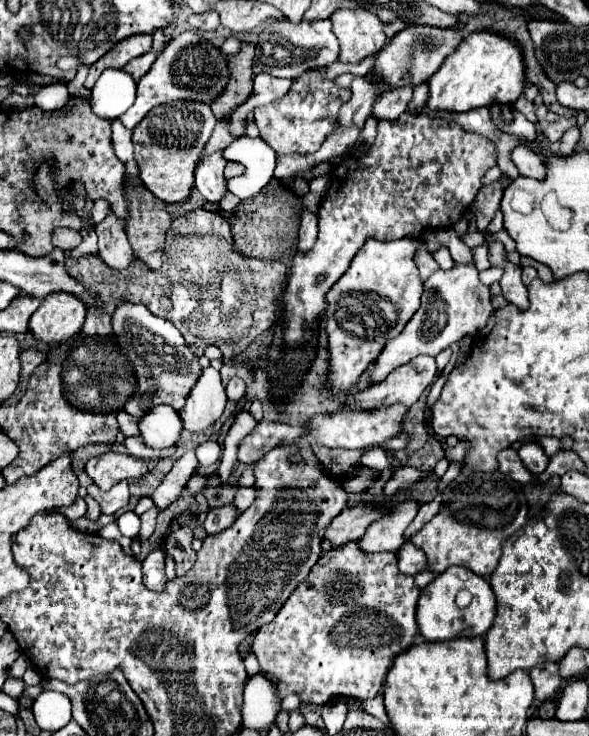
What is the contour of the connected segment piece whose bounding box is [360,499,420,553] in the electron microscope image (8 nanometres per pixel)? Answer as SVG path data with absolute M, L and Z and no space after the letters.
M406 499L396 503L386 515L376 519L360 539L360 547L366 553L372 551L398 551L404 545L404 533L412 519L416 517L420 503L416 499Z

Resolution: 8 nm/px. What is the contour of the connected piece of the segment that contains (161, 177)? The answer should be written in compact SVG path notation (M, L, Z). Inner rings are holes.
M186 99L154 107L146 119L134 127L132 143L134 159L140 167L140 179L158 199L166 203L180 203L190 197L198 157L208 143L214 125L216 119L208 103Z

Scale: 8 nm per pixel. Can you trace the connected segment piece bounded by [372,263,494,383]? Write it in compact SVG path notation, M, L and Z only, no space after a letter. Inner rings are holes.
M454 263L452 269L438 269L424 281L422 305L414 317L406 323L404 331L390 339L376 361L372 381L382 381L390 371L408 363L416 355L438 355L442 349L460 341L464 335L474 335L486 327L492 315L492 295L486 285L478 279L478 269L472 263Z

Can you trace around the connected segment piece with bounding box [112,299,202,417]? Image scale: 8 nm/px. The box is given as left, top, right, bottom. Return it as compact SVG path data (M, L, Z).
M128 299L118 301L118 307L112 313L112 329L116 343L126 349L128 359L136 369L136 379L142 379L138 381L138 391L126 401L124 409L136 417L142 417L152 407L170 403L176 411L180 411L202 371L198 359L186 347L184 335L170 321L156 317L148 307L130 303Z

